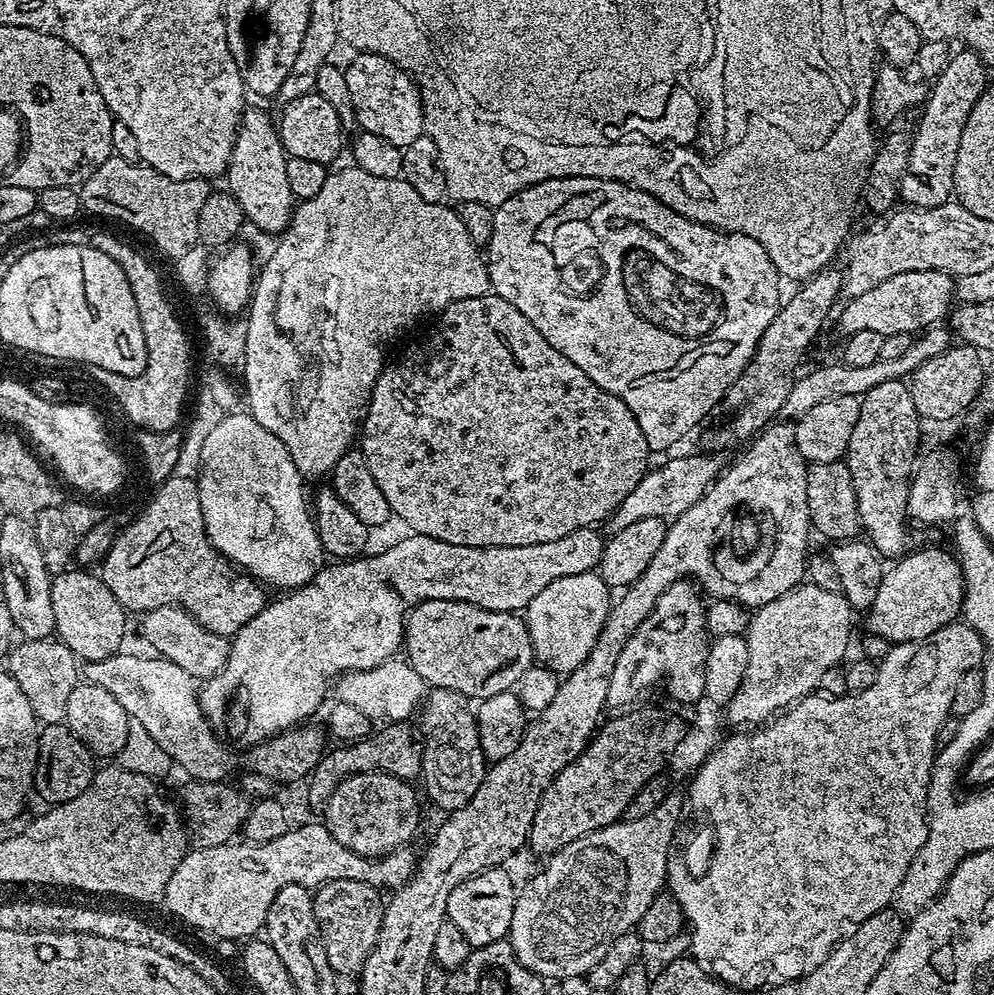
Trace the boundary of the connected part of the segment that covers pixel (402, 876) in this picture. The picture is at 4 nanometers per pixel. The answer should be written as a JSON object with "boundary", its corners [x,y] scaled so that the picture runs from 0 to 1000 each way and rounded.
{"boundary":[[[312,826],[310,828],[304,829],[302,832],[292,832],[288,838],[282,842],[276,843],[274,846],[255,849],[248,846],[225,848],[223,850],[207,851],[207,852],[195,852],[186,860],[183,866],[180,868],[179,873],[172,879],[171,886],[168,887],[168,894],[166,896],[165,911],[168,913],[185,928],[203,936],[207,937],[217,943],[223,945],[244,945],[257,942],[266,931],[268,919],[271,918],[271,913],[275,909],[276,903],[284,894],[285,890],[288,889],[304,889],[306,892],[311,894],[317,894],[326,888],[331,888],[333,885],[362,885],[368,886],[369,889],[374,889],[380,894],[397,894],[402,892],[407,888],[408,885],[414,880],[418,875],[418,871],[421,867],[421,862],[419,858],[414,858],[410,852],[398,853],[396,856],[392,856],[386,860],[382,861],[368,861],[360,858],[356,858],[350,851],[344,850],[342,846],[334,838],[332,838],[329,829],[327,827]]]}

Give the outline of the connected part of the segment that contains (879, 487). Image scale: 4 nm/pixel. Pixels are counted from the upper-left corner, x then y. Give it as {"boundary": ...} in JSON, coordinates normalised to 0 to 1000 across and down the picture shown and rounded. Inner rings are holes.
{"boundary":[[[892,382],[879,388],[879,392],[869,395],[865,404],[863,425],[859,428],[859,436],[855,436],[851,465],[859,480],[865,529],[871,536],[872,542],[889,561],[894,561],[893,559],[904,561],[915,551],[913,548],[913,493],[915,479],[919,477],[920,467],[924,462],[922,449],[926,446],[926,426],[928,427],[928,419],[920,408],[916,389],[909,382]]]}

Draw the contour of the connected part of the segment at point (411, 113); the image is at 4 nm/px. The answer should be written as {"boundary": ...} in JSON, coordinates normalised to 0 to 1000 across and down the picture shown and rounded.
{"boundary":[[[358,52],[355,57],[346,68],[346,77],[348,86],[352,86],[352,103],[356,103],[359,126],[403,150],[412,147],[416,139],[428,136],[427,108],[418,79],[379,52]]]}

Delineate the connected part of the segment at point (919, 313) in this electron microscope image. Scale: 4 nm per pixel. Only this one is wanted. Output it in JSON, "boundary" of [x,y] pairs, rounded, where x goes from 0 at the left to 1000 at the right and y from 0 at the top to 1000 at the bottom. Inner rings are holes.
{"boundary":[[[920,271],[911,275],[899,275],[899,279],[891,279],[891,283],[883,283],[879,291],[871,291],[871,295],[863,295],[852,303],[854,306],[849,311],[846,309],[845,330],[850,339],[863,332],[883,332],[883,336],[894,338],[904,334],[925,335],[939,328],[945,327],[946,322],[955,317],[960,306],[960,281],[953,273],[944,271]]]}

